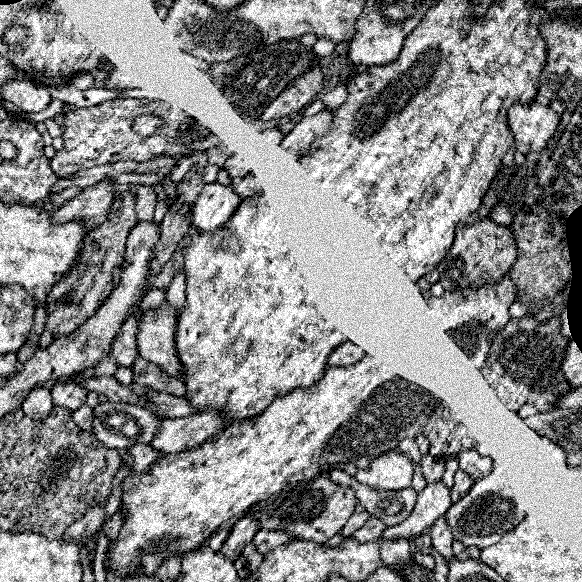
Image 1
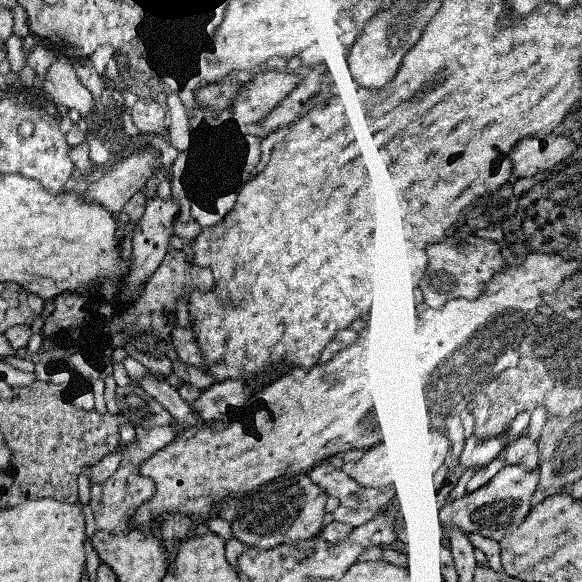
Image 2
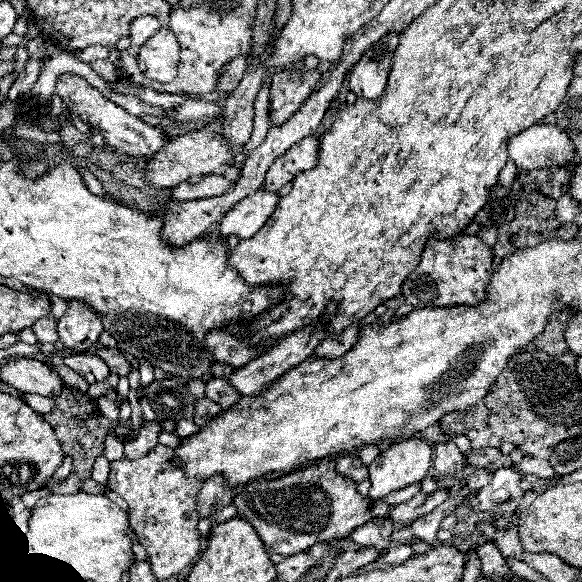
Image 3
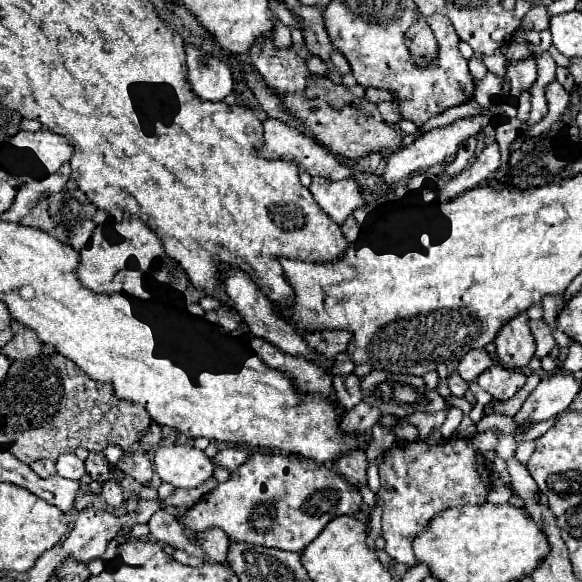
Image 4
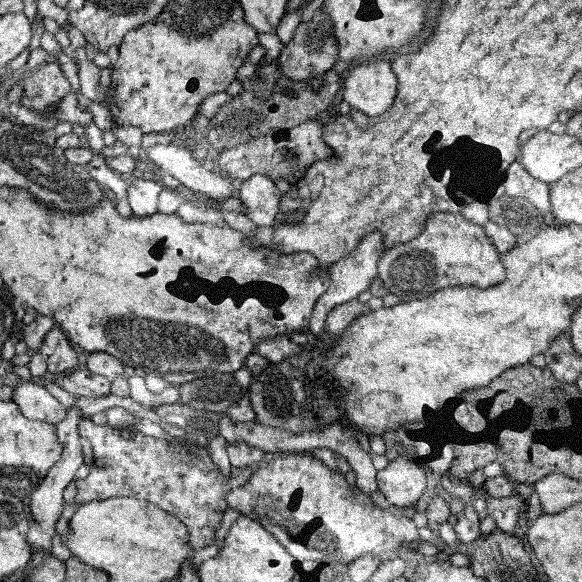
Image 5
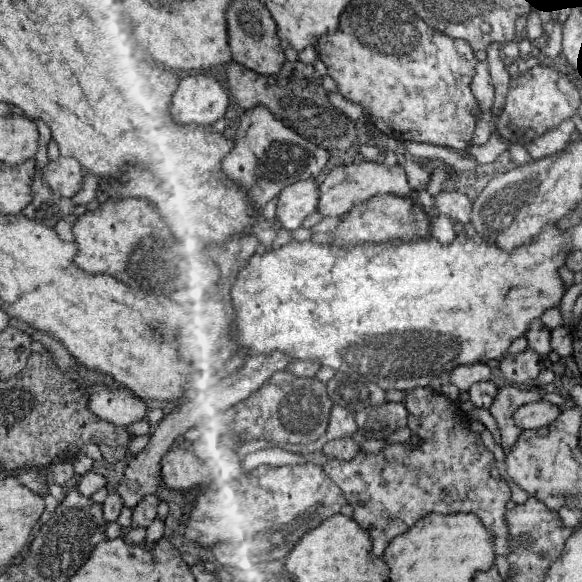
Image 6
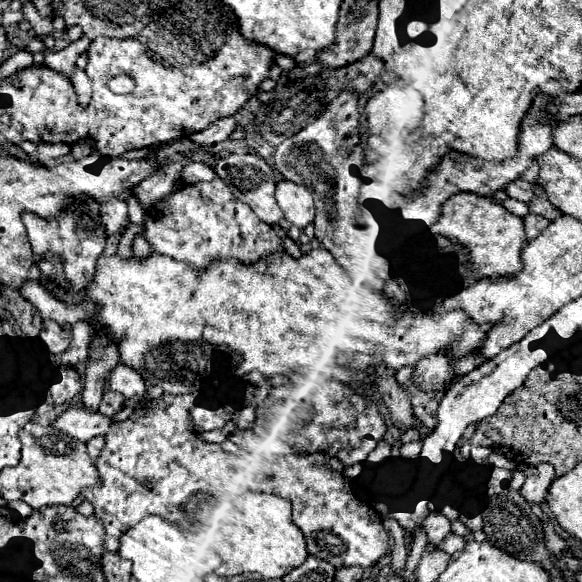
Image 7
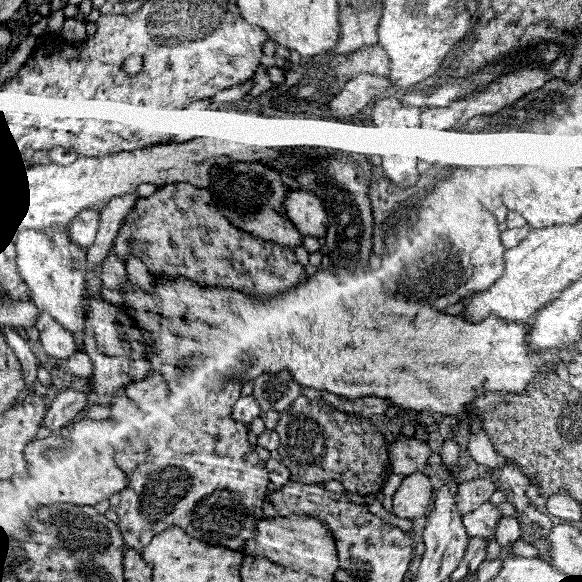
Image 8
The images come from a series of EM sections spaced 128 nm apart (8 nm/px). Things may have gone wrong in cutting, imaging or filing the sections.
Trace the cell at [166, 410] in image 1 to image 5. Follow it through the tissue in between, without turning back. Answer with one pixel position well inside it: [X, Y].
[243, 412]

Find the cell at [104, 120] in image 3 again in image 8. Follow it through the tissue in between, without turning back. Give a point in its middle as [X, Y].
[250, 195]

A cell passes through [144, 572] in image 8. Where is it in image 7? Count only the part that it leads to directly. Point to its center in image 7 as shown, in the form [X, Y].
[118, 574]

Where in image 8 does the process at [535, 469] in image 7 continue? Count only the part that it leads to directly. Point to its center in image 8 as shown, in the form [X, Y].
[566, 508]

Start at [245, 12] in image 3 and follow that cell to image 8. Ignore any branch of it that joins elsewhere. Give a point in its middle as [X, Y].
[195, 42]

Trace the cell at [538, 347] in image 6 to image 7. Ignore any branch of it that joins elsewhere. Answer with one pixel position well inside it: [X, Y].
[55, 338]

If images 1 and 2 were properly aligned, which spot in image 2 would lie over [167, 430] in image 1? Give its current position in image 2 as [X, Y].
[165, 412]

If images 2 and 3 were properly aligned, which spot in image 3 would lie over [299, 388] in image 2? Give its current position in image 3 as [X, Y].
[315, 376]

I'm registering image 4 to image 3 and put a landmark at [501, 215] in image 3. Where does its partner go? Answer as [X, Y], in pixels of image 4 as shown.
[78, 212]

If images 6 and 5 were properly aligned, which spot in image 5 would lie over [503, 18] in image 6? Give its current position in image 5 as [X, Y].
[84, 11]

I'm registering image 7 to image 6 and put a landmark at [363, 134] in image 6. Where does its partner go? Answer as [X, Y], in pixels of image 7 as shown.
[219, 133]

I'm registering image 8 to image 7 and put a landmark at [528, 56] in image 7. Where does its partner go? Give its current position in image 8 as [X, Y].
[531, 69]

